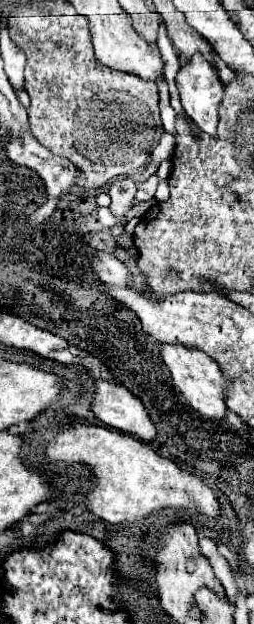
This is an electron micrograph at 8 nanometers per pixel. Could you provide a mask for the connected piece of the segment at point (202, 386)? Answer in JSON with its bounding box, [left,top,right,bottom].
[161,344,225,418]

